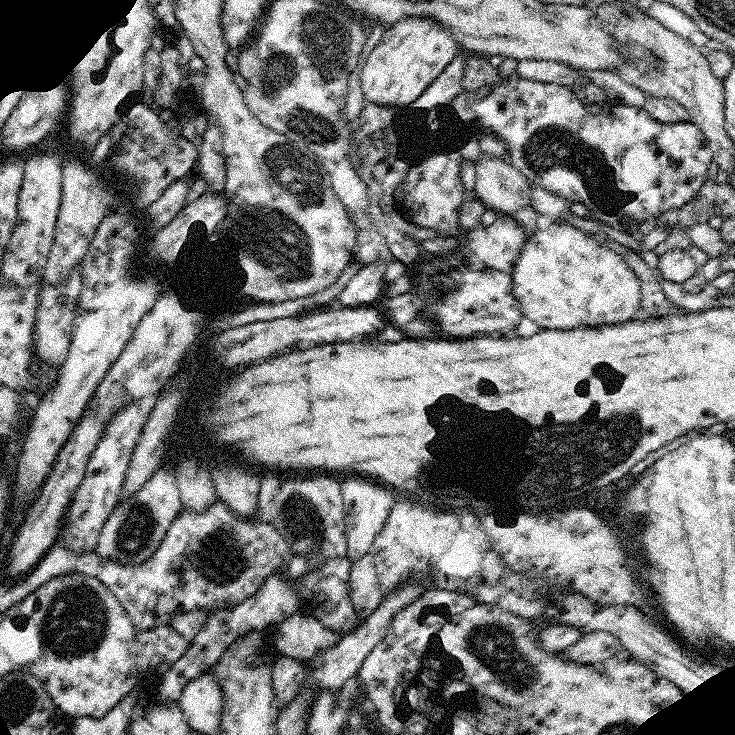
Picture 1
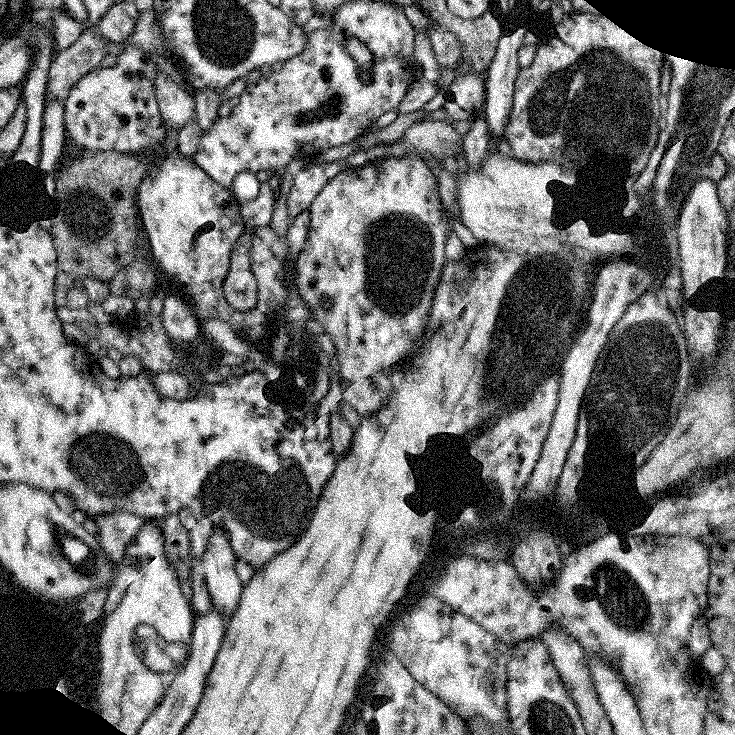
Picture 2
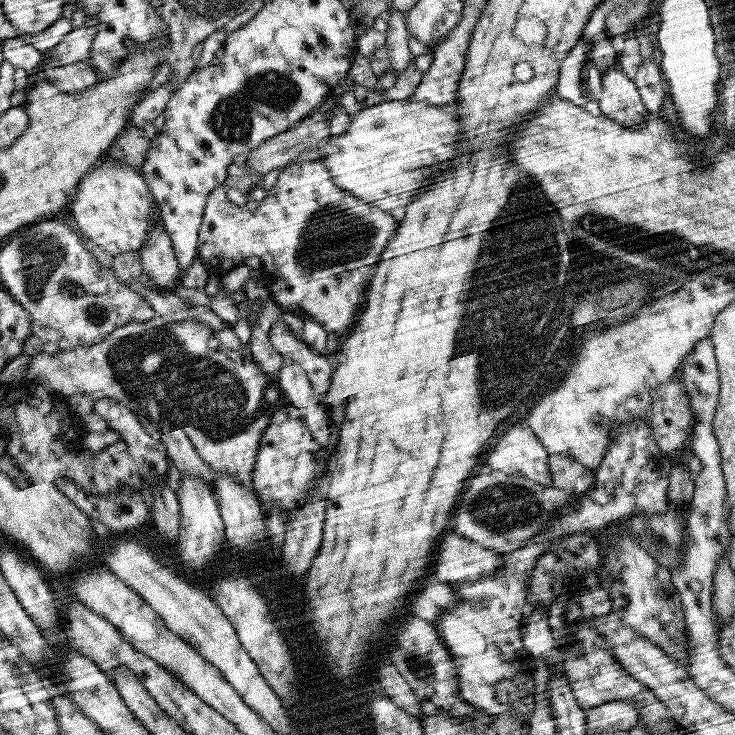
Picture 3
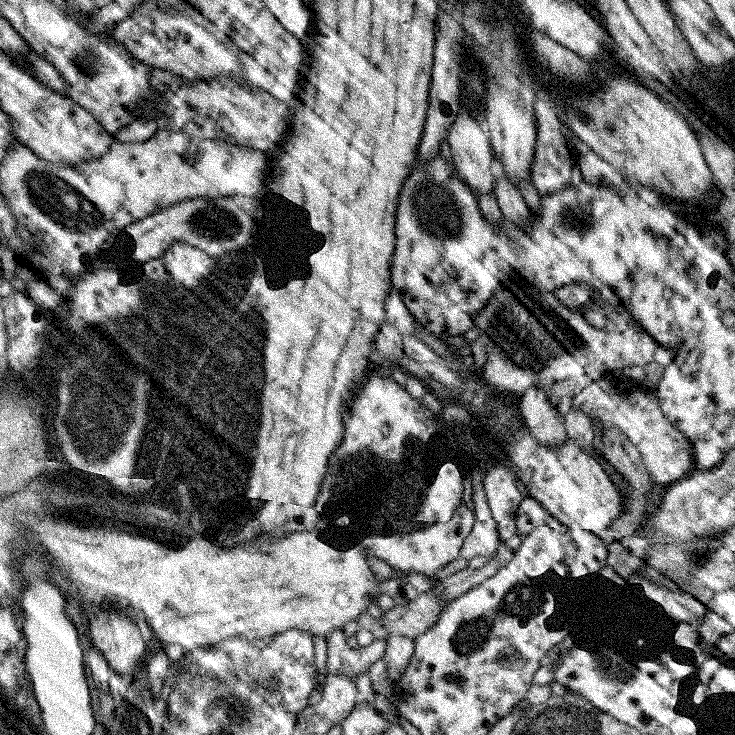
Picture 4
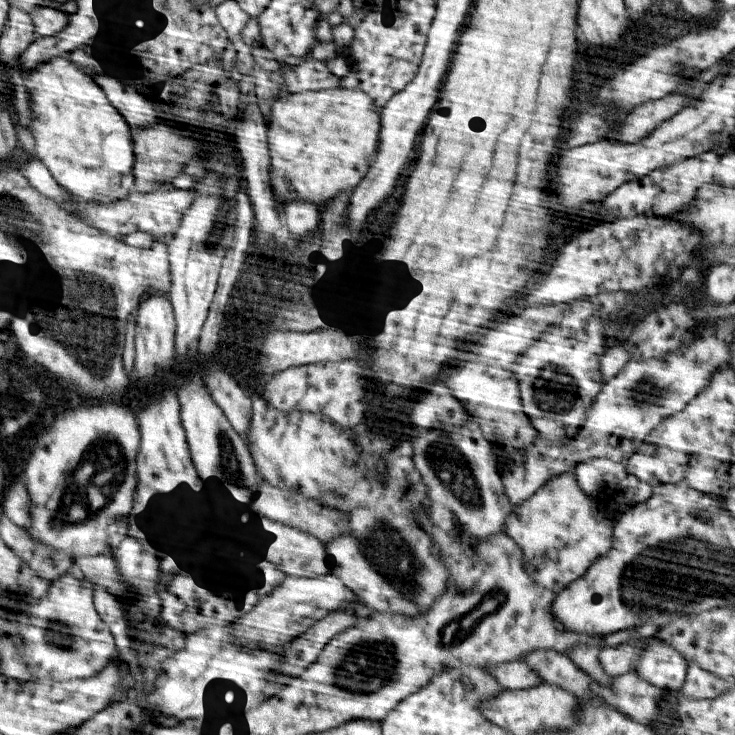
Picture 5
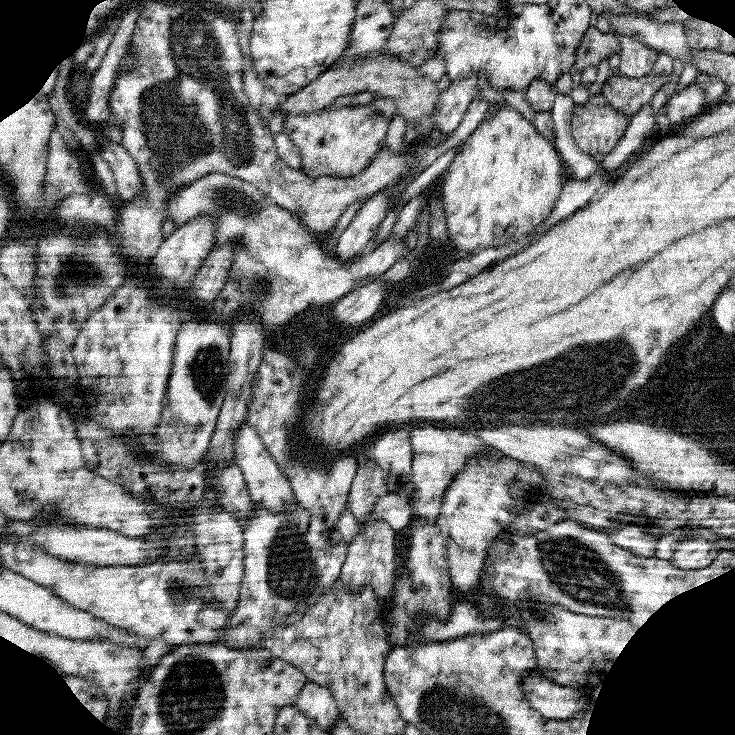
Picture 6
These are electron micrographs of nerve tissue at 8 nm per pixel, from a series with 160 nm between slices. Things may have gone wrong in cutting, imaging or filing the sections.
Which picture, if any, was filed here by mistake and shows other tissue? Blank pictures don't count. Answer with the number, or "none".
none

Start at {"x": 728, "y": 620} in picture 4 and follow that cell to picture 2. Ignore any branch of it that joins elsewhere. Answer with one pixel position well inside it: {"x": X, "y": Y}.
{"x": 87, "y": 53}

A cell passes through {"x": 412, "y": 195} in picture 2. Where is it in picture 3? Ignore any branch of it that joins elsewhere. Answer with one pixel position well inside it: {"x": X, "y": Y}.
{"x": 316, "y": 244}

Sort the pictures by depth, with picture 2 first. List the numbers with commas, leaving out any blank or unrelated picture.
2, 4, 3, 1, 6, 5

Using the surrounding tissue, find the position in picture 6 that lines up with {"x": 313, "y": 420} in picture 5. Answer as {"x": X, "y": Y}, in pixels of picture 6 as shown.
{"x": 298, "y": 371}

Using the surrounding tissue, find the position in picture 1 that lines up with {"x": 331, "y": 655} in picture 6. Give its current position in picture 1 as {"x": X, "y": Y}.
{"x": 223, "y": 634}

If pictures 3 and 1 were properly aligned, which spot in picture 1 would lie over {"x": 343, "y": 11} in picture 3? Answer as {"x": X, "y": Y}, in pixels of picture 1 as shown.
{"x": 695, "y": 198}

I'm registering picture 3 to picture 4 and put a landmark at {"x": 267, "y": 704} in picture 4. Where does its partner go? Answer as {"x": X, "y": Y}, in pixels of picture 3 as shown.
{"x": 485, "y": 40}

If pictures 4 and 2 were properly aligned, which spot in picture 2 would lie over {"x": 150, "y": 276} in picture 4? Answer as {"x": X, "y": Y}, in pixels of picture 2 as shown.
{"x": 554, "y": 496}

